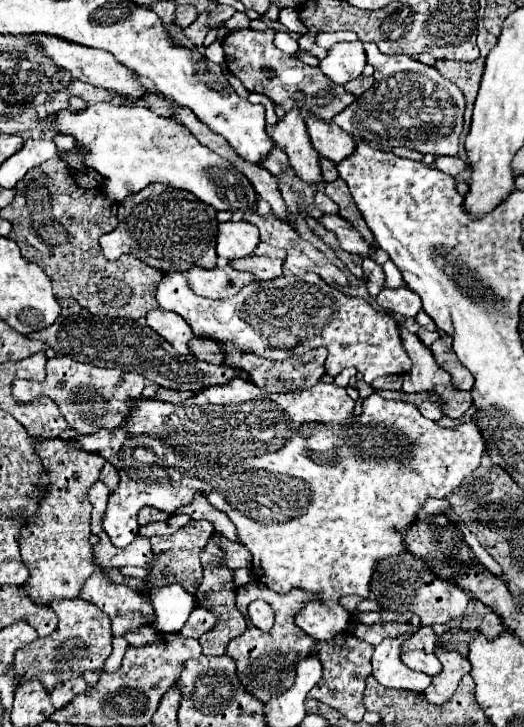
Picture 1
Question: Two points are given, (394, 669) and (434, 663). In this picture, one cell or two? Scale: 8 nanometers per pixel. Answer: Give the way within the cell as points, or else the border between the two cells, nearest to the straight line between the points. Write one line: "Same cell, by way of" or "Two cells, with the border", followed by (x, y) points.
Two cells, with the border (401, 651), (401, 661), (403, 661), (403, 663), (408, 668), (411, 668), (416, 672), (427, 674), (429, 677), (431, 677)

